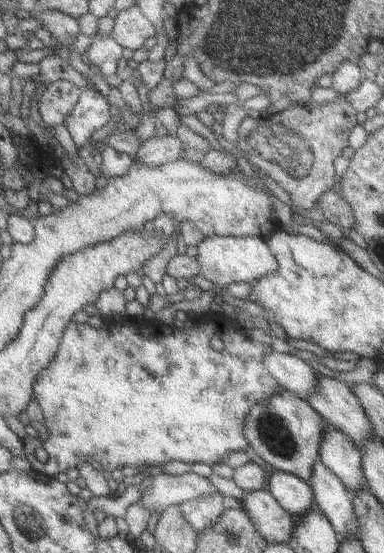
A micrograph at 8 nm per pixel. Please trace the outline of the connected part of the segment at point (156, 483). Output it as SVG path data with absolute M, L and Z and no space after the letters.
M191 471L181 475L161 473L151 477L149 487L141 489L141 502L151 513L161 511L167 506L178 505L199 495L216 493L207 478Z

